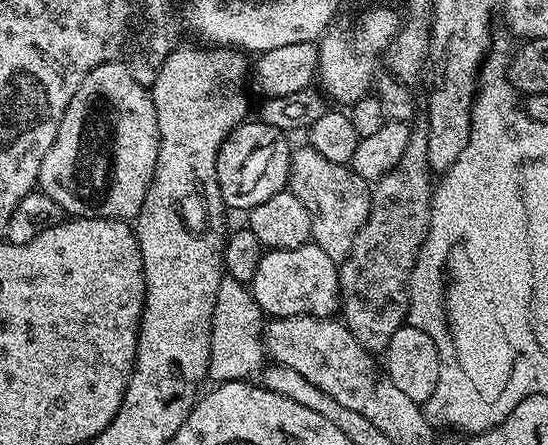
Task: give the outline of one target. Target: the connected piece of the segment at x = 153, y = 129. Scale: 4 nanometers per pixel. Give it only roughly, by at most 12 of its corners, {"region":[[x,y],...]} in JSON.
{"region":[[94,68],[43,156],[69,216],[136,219],[160,147],[152,93]]}

